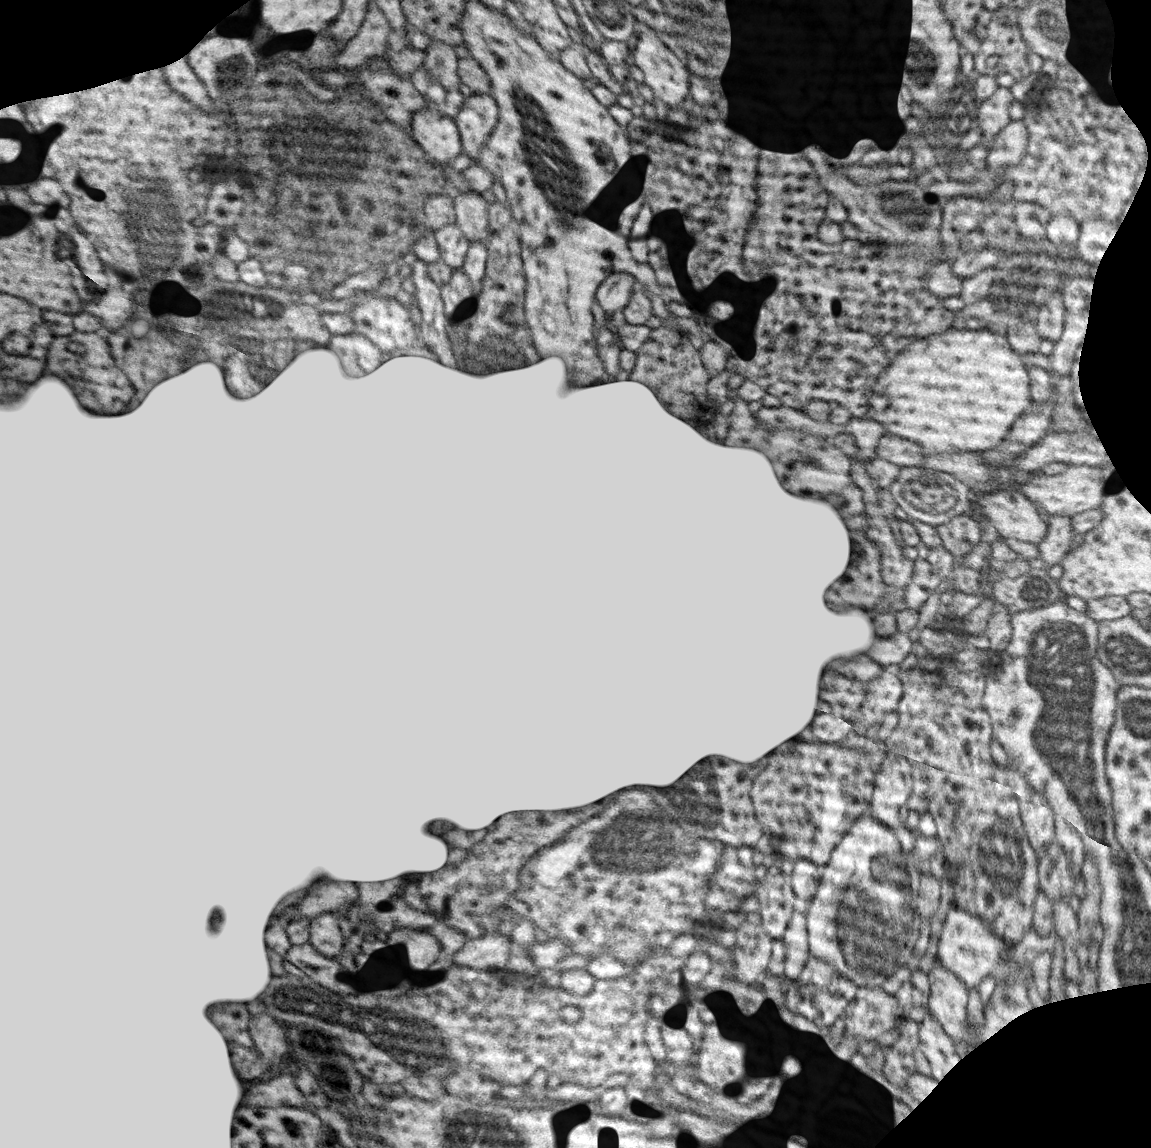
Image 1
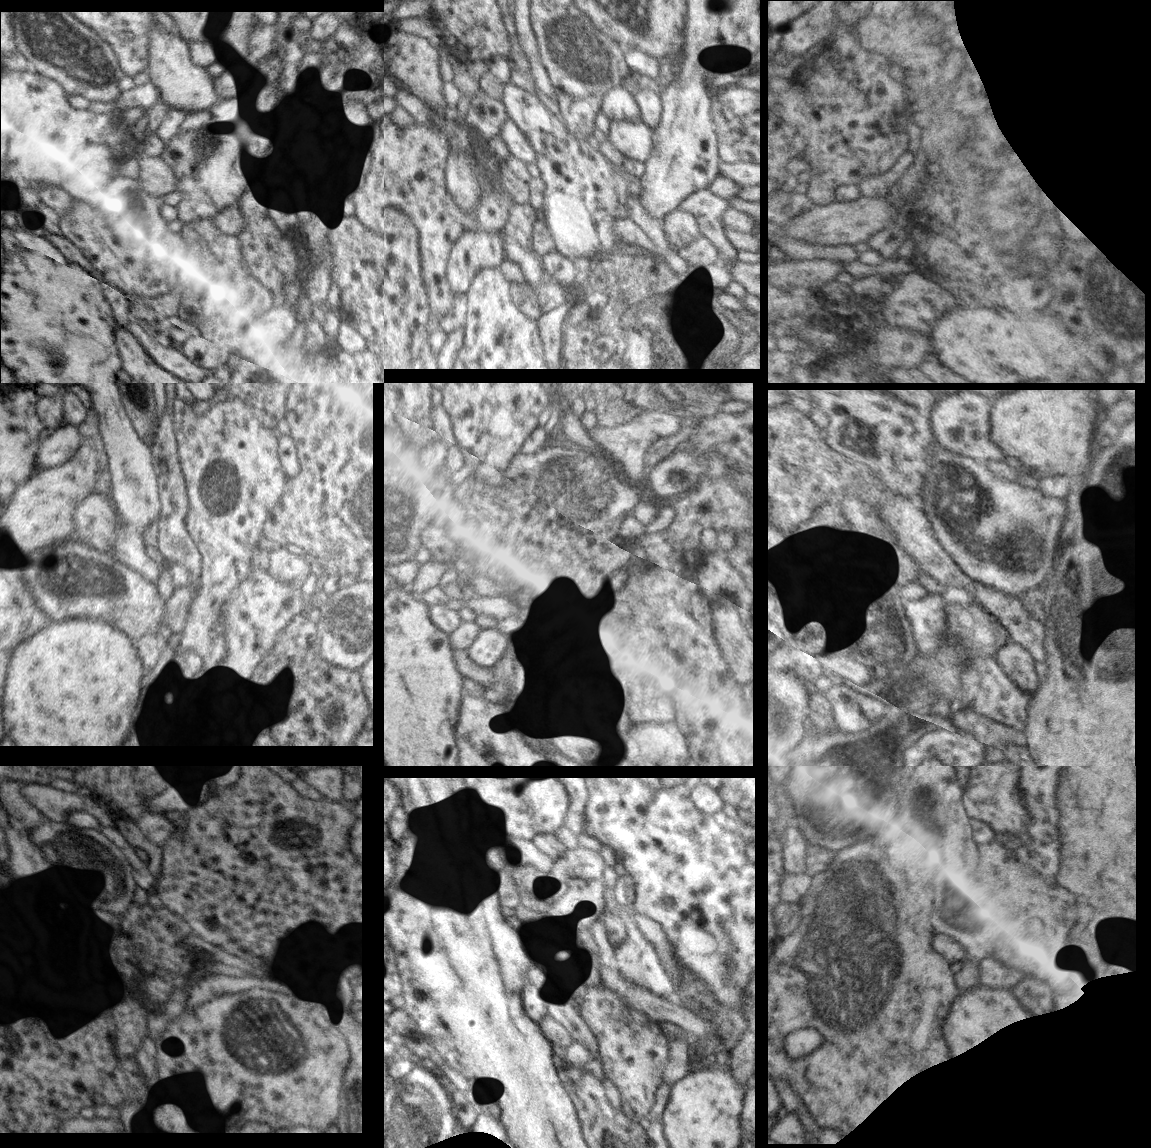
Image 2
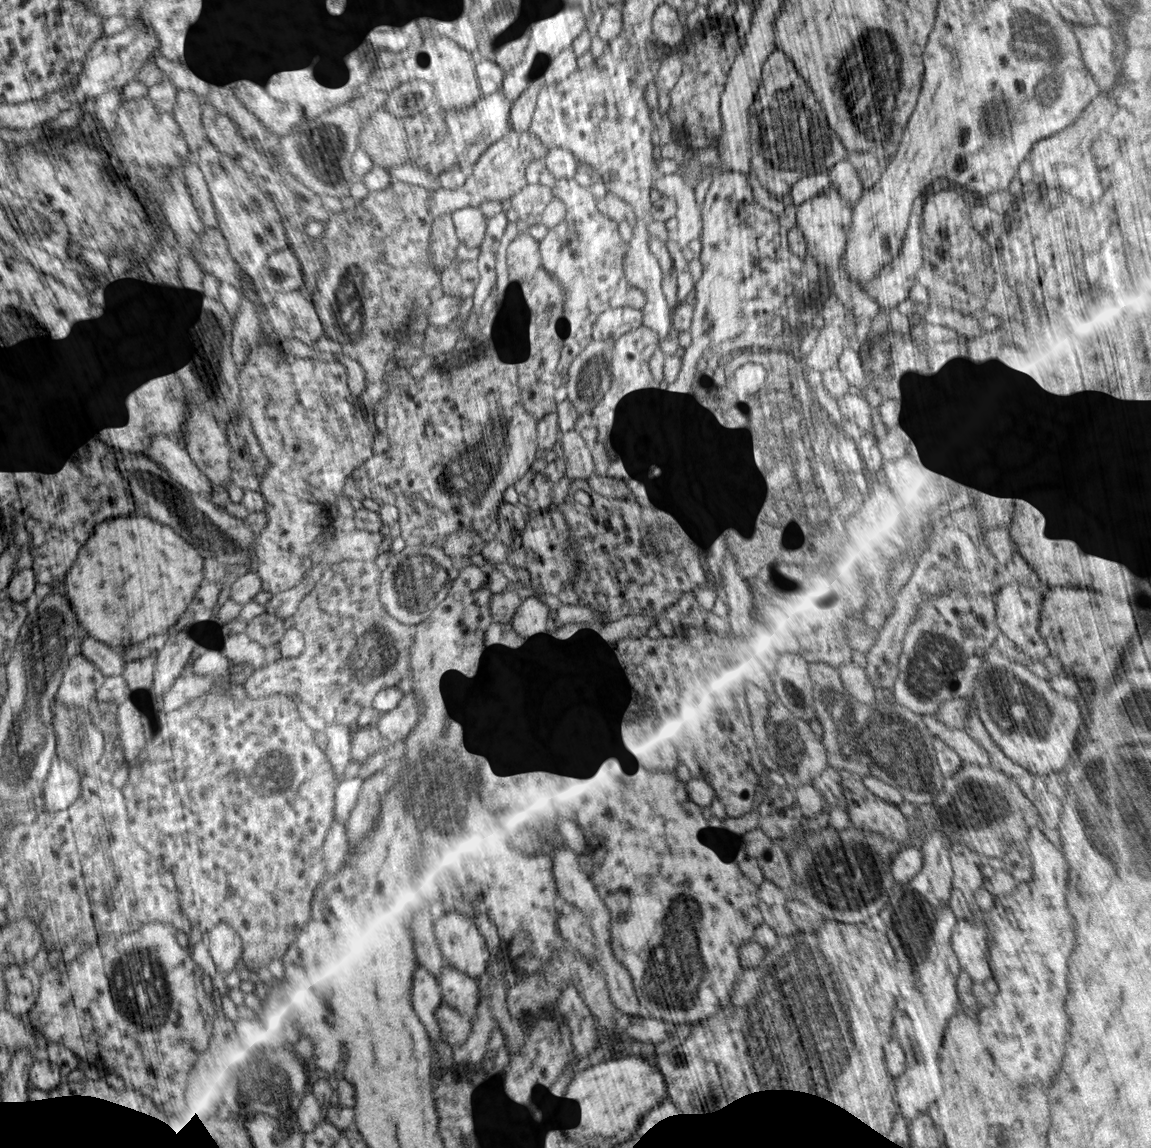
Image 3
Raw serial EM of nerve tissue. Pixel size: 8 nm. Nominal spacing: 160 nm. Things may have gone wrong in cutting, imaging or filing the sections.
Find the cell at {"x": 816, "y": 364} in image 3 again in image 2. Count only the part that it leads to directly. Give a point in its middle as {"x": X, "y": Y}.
{"x": 680, "y": 227}

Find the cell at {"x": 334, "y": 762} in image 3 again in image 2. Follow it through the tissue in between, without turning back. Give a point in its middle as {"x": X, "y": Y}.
{"x": 327, "y": 779}

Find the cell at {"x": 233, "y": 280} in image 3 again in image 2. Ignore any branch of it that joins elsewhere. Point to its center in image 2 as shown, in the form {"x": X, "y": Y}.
{"x": 172, "y": 361}

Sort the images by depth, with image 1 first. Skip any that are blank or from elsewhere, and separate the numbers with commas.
1, 2, 3

